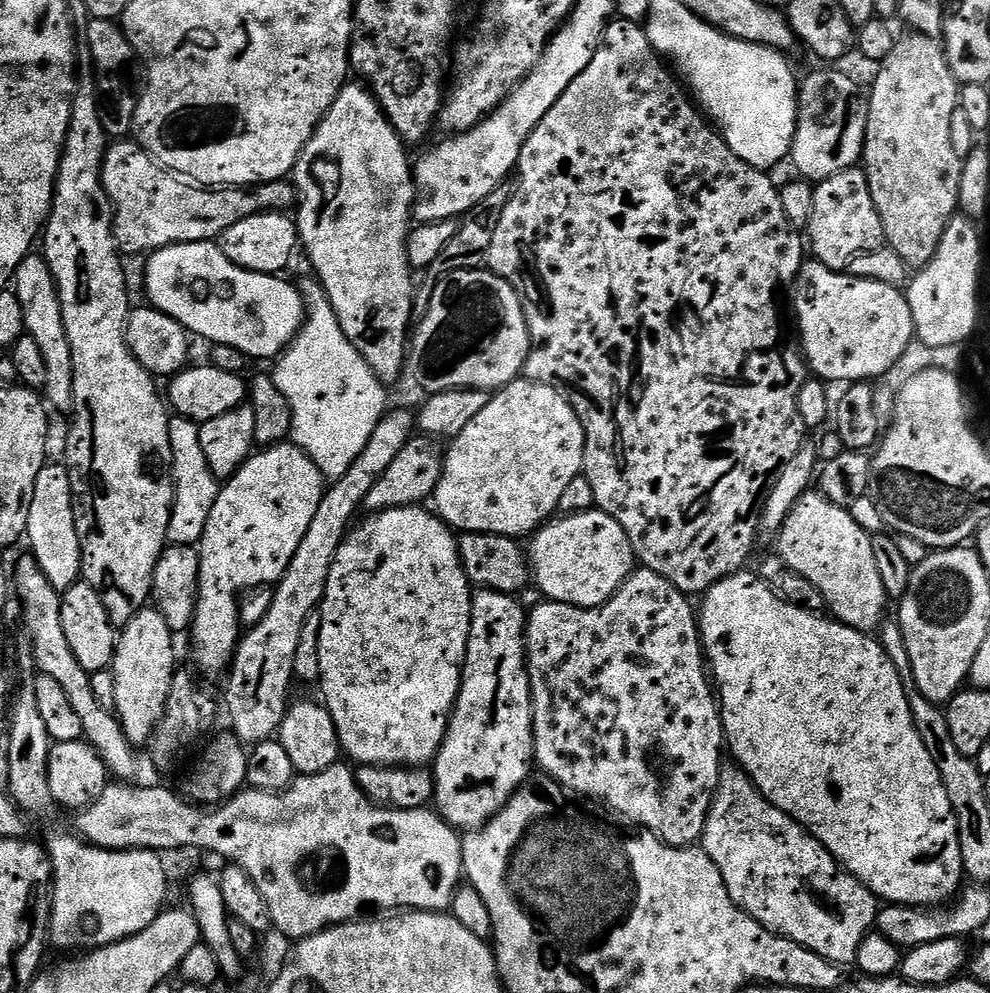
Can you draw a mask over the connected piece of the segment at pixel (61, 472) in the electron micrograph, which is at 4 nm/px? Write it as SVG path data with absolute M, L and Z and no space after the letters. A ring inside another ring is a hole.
M45 463L38 474L38 482L34 482L34 498L30 498L30 518L28 519L27 543L32 543L31 555L42 574L61 594L73 588L81 579L80 559L82 550L78 542L78 530L74 518L74 502L70 474L63 463Z

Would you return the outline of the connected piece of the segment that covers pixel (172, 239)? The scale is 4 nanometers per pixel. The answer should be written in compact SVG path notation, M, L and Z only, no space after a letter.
M128 138L113 143L105 152L102 180L106 194L112 199L116 243L124 254L151 254L171 244L215 241L230 226L242 222L242 218L254 218L263 212L287 213L288 207L298 200L295 187L287 179L247 188L209 190L204 186L189 186L167 168L161 168Z

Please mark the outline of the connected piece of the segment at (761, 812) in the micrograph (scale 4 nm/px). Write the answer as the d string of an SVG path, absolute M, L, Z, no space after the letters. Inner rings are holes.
M735 762L721 763L720 773L718 774L718 784L716 789L712 791L712 805L706 818L702 847L704 853L714 862L714 866L718 866L718 870L726 882L726 890L741 912L746 913L750 918L754 918L760 925L768 929L769 932L775 932L776 935L784 936L787 940L798 942L806 950L810 950L814 954L821 956L823 960L828 960L837 966L845 966L844 964L849 964L849 966L855 965L860 944L873 931L876 923L878 898L862 881L850 876L848 872L844 871L844 869L840 867L840 863L838 863L801 824L796 823L795 820L789 818L782 810L778 810L773 806L772 803L757 790L755 784L752 783L752 779L744 773L744 769Z

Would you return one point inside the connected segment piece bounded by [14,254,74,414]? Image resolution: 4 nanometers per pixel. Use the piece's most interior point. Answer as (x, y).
(35, 287)

